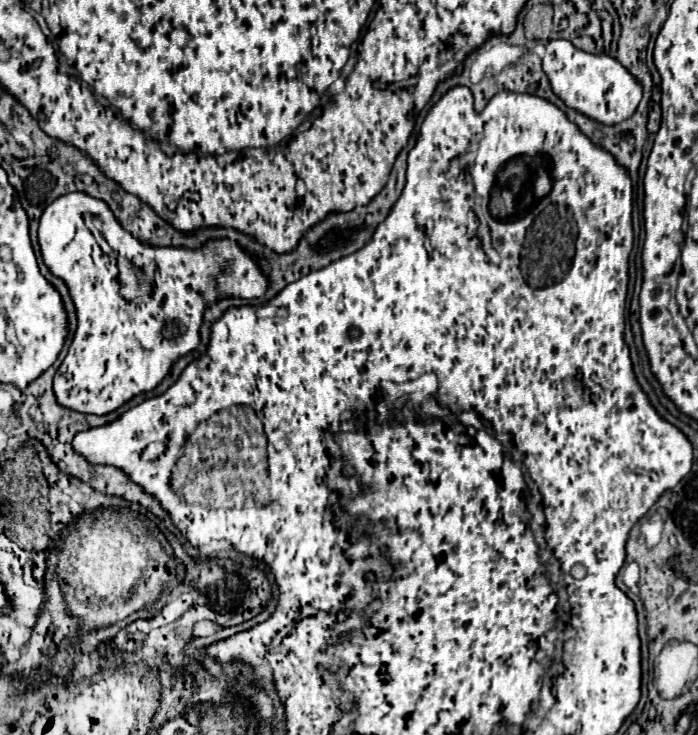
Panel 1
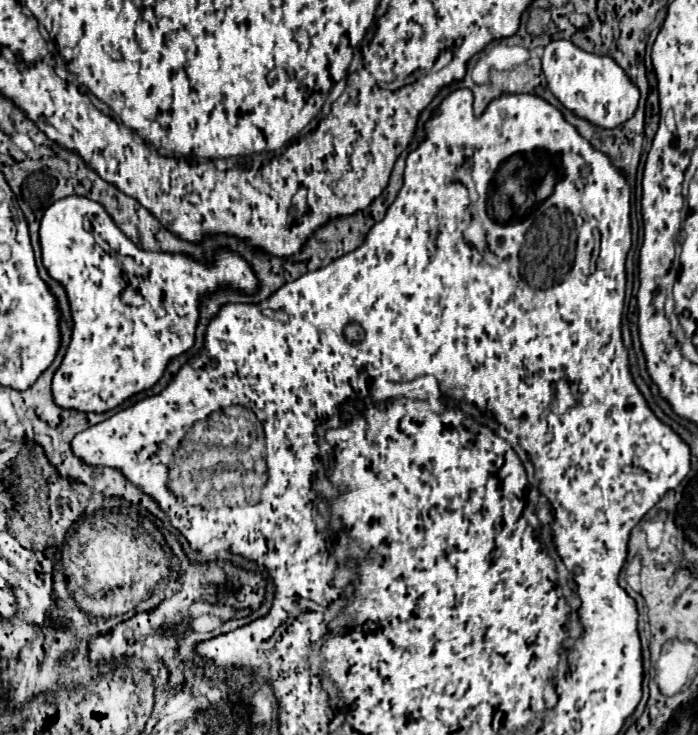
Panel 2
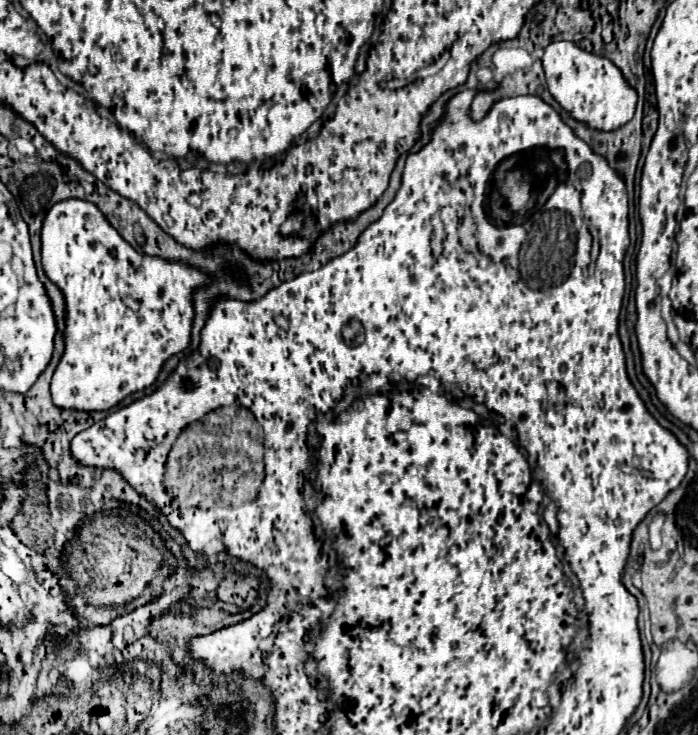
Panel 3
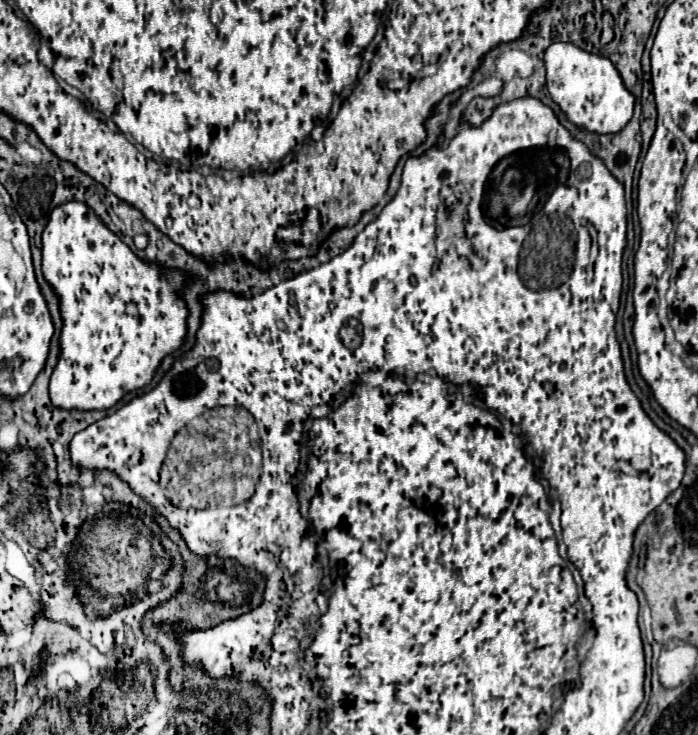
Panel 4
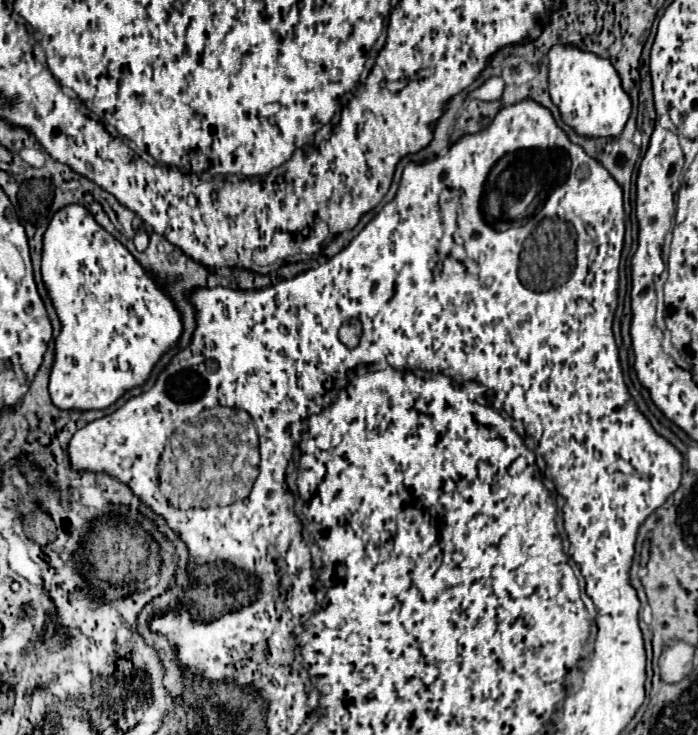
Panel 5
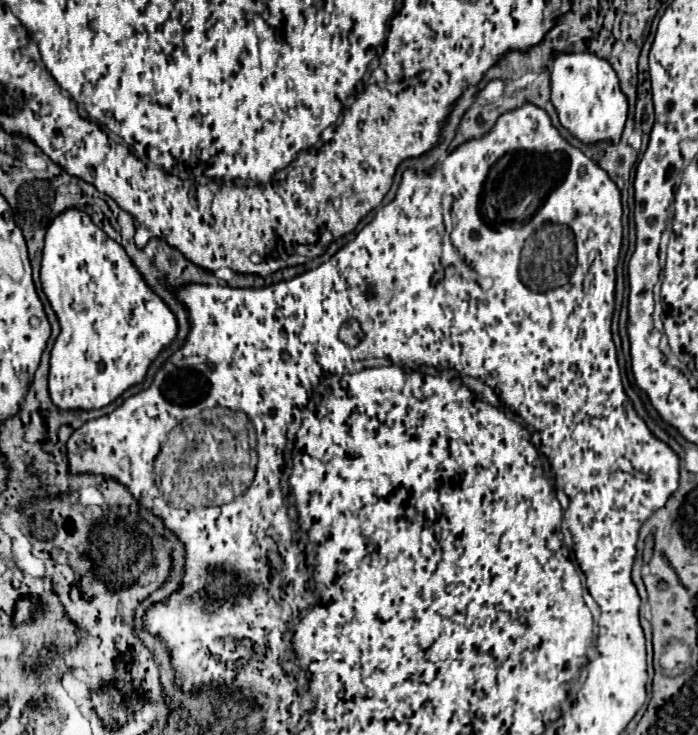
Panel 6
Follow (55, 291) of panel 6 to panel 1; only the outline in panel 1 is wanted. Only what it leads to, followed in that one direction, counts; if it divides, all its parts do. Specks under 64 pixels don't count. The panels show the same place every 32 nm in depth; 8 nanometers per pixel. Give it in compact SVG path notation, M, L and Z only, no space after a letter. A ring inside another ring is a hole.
M70 192L56 198L50 206L46 206L40 218L38 242L42 250L44 264L52 270L54 276L62 276L70 288L72 300L76 304L78 328L74 332L72 344L64 362L60 364L54 382L56 382L56 400L58 404L72 408L80 414L96 414L106 416L128 400L142 392L152 392L172 370L172 364L182 358L184 354L198 348L198 332L202 326L204 310L214 306L220 298L262 298L270 288L270 278L264 274L260 260L256 254L242 248L238 242L230 238L212 238L200 248L184 248L184 246L152 246L138 240L132 232L128 232L110 206L104 200L98 200L86 192ZM86 214L92 214L96 228L100 230L102 238L108 242L116 256L128 258L134 266L158 264L156 274L156 288L152 302L138 302L128 300L118 290L118 270L116 260L106 256L98 246L94 234L86 226Z

